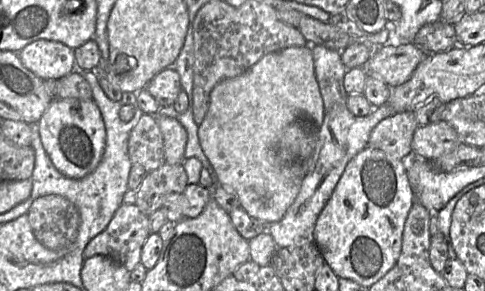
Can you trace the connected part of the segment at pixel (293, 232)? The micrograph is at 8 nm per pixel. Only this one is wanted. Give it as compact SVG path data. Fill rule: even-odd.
M311 45L315 76L324 105L324 120L319 134L319 154L313 170L304 175L294 202L277 222L266 223L266 230L273 237L277 248L304 245L313 239L316 221L340 181L348 162L368 146L372 130L382 120L395 112L388 105L374 108L364 117L354 116L347 108L348 94L344 88L347 68L341 60L341 51L322 45Z

